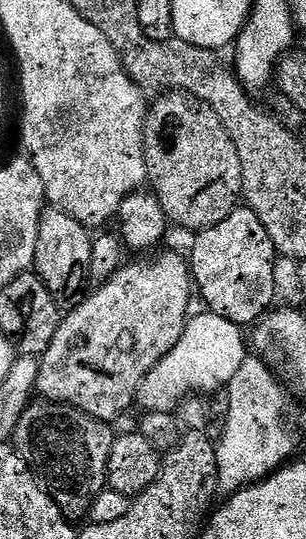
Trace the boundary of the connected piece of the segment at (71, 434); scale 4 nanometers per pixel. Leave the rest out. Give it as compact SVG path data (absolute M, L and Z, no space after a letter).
M46 400L32 401L31 405L25 408L21 420L17 420L19 432L43 430L40 434L33 435L21 446L21 450L33 463L52 500L68 519L76 520L75 518L81 517L82 514L84 517L99 494L99 485L107 481L109 452L117 437L116 431L111 429L108 423L81 412L76 406L65 406L62 402Z

